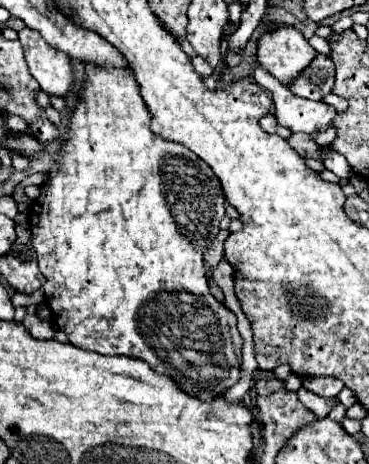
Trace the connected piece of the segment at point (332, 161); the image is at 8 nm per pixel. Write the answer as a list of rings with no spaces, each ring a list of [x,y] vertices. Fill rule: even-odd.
[[[326,152],[326,158],[324,158],[324,166],[326,166],[326,170],[330,170],[330,172],[334,172],[338,178],[350,178],[350,174],[352,174],[352,168],[350,168],[350,164],[346,162],[346,158],[344,156],[340,156],[340,154],[334,154],[334,152]]]

